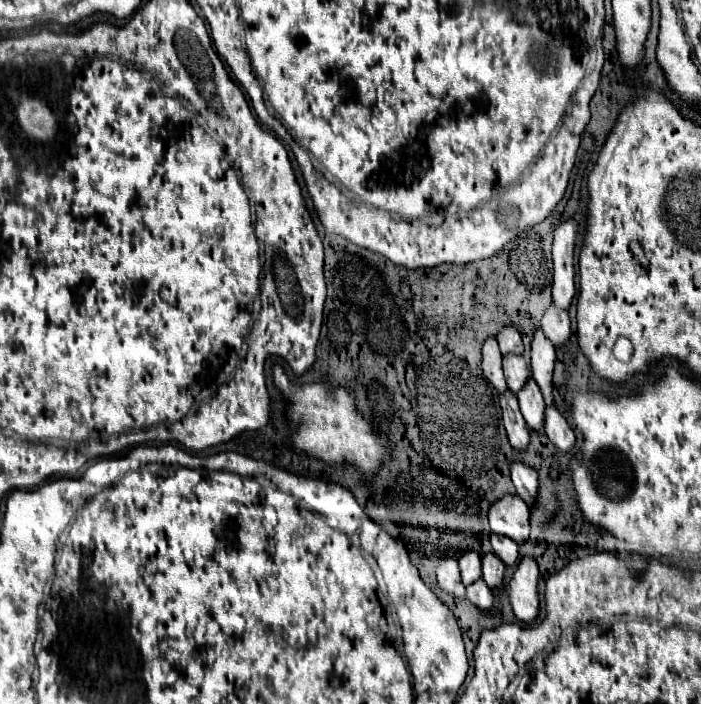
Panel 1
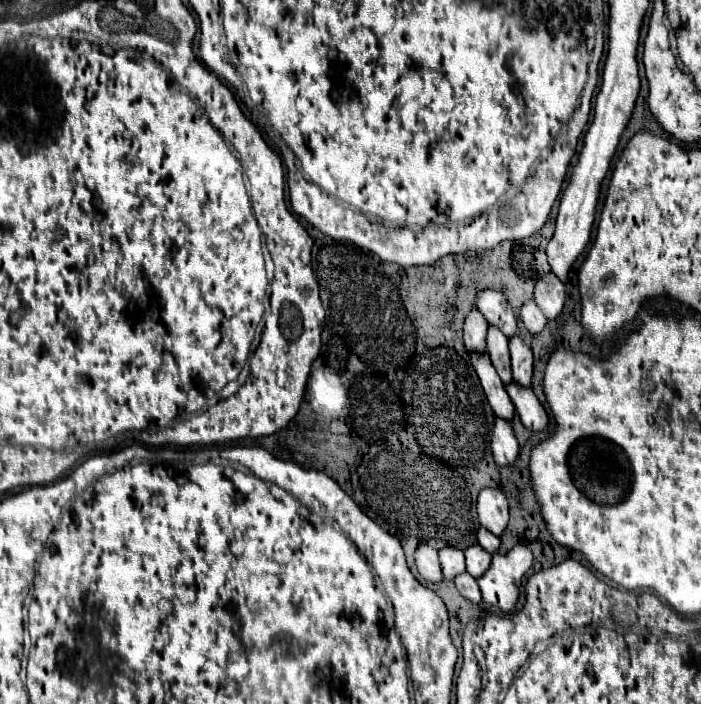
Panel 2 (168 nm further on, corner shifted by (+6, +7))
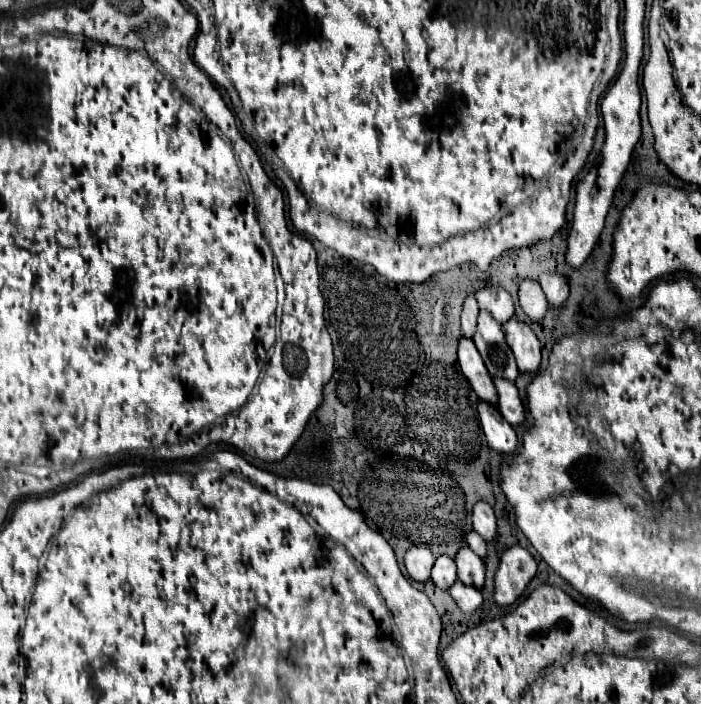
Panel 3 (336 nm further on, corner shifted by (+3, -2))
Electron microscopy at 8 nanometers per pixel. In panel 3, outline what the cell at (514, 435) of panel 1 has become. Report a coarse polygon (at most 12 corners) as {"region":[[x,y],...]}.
{"region":[[461,335],[457,363],[479,399],[497,403],[475,343]]}

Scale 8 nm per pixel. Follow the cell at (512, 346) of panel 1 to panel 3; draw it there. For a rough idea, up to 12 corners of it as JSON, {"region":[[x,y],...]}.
{"region":[[501,287],[475,293],[481,309],[499,323],[513,315],[511,295]]}

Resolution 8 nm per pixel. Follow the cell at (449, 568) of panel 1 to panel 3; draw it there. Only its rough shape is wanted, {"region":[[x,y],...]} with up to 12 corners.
{"region":[[413,545],[405,569],[417,583],[429,581],[435,557],[429,547]]}

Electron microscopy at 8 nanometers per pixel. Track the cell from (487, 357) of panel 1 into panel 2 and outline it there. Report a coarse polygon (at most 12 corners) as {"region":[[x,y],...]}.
{"region":[[474,308],[464,322],[468,352],[488,354],[488,322]]}

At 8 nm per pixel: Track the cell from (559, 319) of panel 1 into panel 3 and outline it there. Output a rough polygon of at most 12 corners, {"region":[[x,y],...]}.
{"region":[[559,273],[539,275],[549,305],[563,305],[569,283]]}

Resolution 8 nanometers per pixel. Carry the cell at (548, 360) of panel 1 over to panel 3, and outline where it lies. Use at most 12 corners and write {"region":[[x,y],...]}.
{"region":[[535,279],[519,285],[519,303],[541,321],[549,303]]}

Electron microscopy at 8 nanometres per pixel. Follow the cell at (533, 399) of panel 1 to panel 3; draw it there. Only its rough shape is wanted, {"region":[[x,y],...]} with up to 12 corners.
{"region":[[513,315],[501,325],[519,371],[541,365],[539,339]]}

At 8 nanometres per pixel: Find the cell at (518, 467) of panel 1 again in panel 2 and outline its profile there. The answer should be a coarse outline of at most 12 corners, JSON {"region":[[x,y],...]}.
{"region":[[498,418],[492,454],[500,468],[518,460],[520,446],[512,424]]}

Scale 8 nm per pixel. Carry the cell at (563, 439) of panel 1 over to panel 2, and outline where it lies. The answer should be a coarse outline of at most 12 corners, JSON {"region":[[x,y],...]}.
{"region":[[506,386],[516,414],[530,430],[542,432],[550,418],[532,392]]}

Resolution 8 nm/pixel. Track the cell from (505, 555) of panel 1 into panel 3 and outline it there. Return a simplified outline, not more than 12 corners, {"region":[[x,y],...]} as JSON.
{"region":[[475,531],[465,535],[467,547],[481,559],[487,555],[487,545]]}

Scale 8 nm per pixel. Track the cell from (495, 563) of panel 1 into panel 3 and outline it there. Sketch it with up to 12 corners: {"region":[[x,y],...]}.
{"region":[[461,547],[455,555],[457,579],[483,587],[483,561]]}

